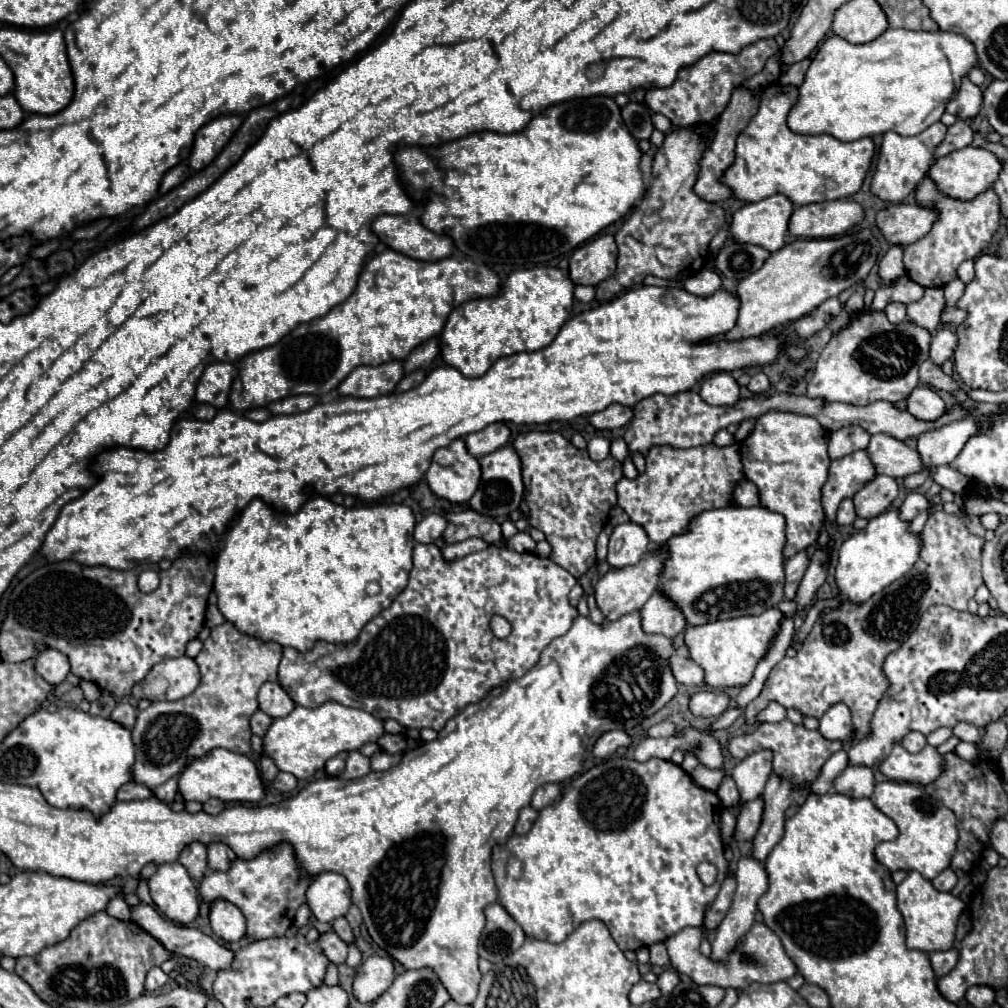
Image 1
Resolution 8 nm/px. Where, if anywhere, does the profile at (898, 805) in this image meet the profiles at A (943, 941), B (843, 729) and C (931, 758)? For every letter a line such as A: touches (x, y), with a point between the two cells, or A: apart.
A: touches (920, 874)
B: apart
C: touches (906, 781)

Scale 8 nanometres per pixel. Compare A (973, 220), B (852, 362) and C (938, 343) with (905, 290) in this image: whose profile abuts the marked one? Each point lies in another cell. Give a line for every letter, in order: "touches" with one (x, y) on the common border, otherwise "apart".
A: touches (915, 280)
B: touches (874, 312)
C: apart

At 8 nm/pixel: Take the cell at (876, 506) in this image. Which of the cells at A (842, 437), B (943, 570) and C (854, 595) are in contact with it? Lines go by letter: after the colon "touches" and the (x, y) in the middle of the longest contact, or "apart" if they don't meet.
A: apart
B: apart
C: touches (880, 513)

